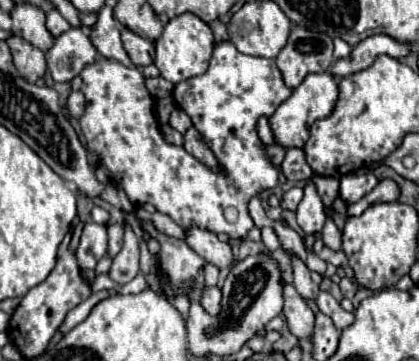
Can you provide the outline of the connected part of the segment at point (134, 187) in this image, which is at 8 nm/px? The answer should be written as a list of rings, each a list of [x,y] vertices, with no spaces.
[[[220,42],[214,46],[210,66],[204,74],[174,86],[174,102],[190,116],[194,128],[216,154],[224,174],[214,174],[183,147],[150,140],[150,134],[142,134],[142,118],[156,116],[154,99],[142,76],[140,68],[126,68],[106,58],[88,64],[80,72],[86,112],[78,122],[88,150],[96,152],[100,164],[112,174],[112,182],[120,182],[134,206],[150,202],[180,226],[198,226],[214,234],[224,232],[230,238],[246,238],[254,226],[248,214],[250,198],[274,188],[280,172],[270,164],[264,144],[256,134],[256,120],[274,114],[292,94],[276,62],[242,54],[232,42]]]

